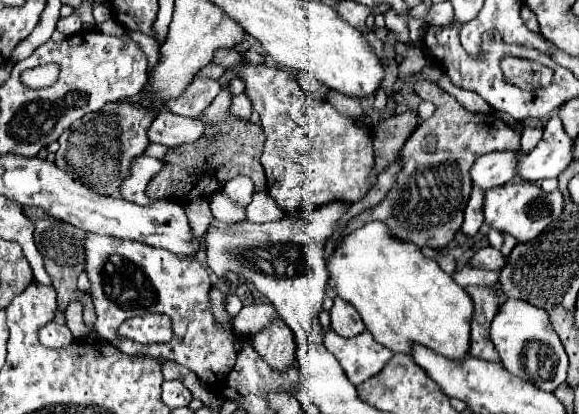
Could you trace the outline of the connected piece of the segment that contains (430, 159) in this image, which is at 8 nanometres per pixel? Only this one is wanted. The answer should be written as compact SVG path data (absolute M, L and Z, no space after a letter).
M415 82L413 92L421 100L433 102L437 106L435 114L429 120L423 120L405 142L401 150L405 166L389 196L353 218L339 238L365 222L381 220L397 238L413 242L419 248L447 246L455 234L455 220L463 220L463 210L471 194L471 164L487 152L519 148L521 136L513 132L497 114L473 114L433 82Z

